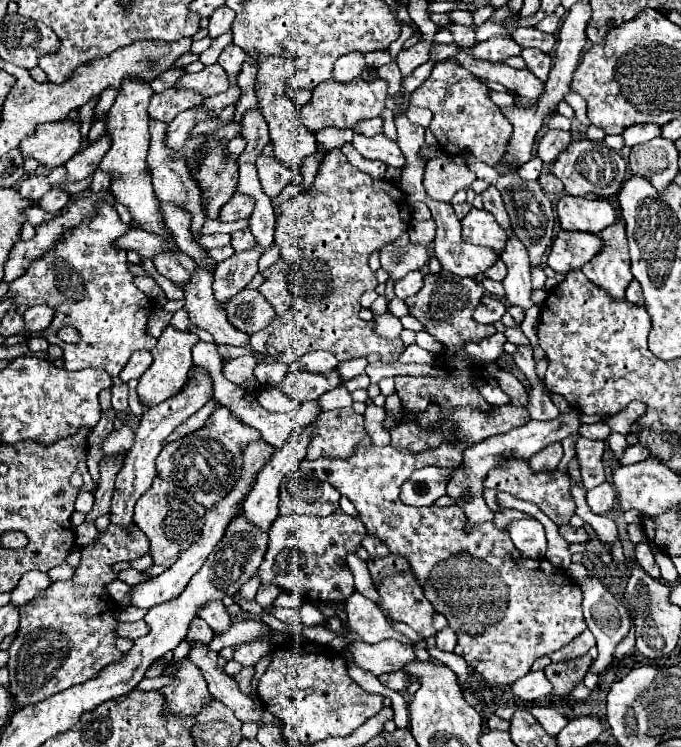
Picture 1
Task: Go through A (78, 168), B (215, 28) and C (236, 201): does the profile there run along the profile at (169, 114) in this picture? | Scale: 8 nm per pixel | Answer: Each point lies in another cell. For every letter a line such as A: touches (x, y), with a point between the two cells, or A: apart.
A: apart
B: apart
C: apart

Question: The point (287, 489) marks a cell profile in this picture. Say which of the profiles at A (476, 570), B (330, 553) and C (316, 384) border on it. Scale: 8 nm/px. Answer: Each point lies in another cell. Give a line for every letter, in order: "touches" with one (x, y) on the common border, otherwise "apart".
A: touches (321, 480)
B: touches (309, 514)
C: apart

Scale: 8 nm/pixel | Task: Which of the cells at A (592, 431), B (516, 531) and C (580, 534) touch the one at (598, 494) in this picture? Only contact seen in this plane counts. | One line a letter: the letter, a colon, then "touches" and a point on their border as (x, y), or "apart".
A: apart
B: apart
C: apart

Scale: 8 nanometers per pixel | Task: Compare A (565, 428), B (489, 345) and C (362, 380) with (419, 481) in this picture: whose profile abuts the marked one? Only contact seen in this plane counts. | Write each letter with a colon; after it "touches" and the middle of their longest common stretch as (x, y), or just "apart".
A: touches (448, 479)
B: apart
C: apart

